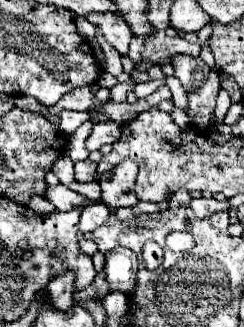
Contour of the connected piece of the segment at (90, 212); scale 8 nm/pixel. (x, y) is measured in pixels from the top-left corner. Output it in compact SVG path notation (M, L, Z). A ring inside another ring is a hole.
M98 202L98 204L92 204L92 206L86 206L82 210L82 216L80 216L80 230L82 232L94 232L98 226L102 226L106 222L106 218L110 216L110 210L106 204Z

